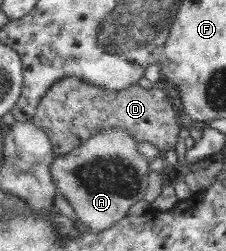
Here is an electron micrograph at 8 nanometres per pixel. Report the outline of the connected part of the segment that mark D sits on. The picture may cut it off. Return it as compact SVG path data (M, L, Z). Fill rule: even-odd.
M66 76L59 79L53 87L47 91L47 94L40 100L38 112L35 114L36 125L42 128L53 143L56 157L69 154L75 148L85 143L94 134L105 130L106 128L122 128L129 136L132 136L136 142L149 142L157 150L165 153L175 146L179 126L177 125L176 114L171 109L171 103L167 101L165 89L161 84L154 85L149 89L142 88L135 84L114 91L111 89L102 89L98 85L92 85L86 81L79 80L78 77Z

